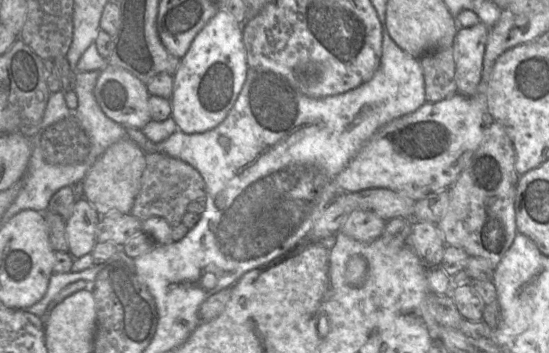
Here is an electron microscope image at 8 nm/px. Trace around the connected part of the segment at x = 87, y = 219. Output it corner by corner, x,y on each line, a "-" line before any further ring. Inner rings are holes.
85,198
76,200
73,212
66,220
69,253
74,259
92,252
97,243
100,217
102,216

